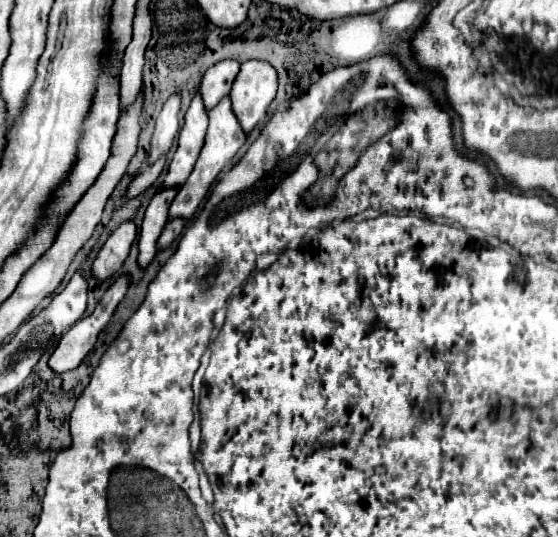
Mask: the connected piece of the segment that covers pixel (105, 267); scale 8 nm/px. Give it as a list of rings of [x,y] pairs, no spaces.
[[[130,220],[122,222],[102,246],[98,258],[92,264],[92,274],[100,280],[106,280],[112,274],[116,274],[124,264],[124,260],[128,258],[134,240],[136,240],[136,224]]]

